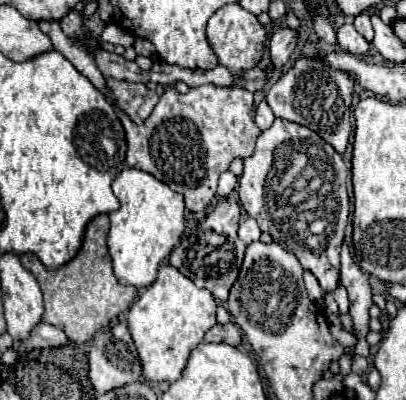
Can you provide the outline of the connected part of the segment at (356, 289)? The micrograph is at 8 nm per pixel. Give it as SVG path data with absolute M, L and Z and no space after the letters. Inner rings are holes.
M342 246L342 272L340 272L340 284L348 292L350 300L350 316L352 316L352 328L354 336L358 338L354 346L356 356L368 356L370 354L370 344L366 342L366 334L370 332L370 316L368 310L372 306L372 290L370 284L360 270L360 266L354 262L348 246Z

